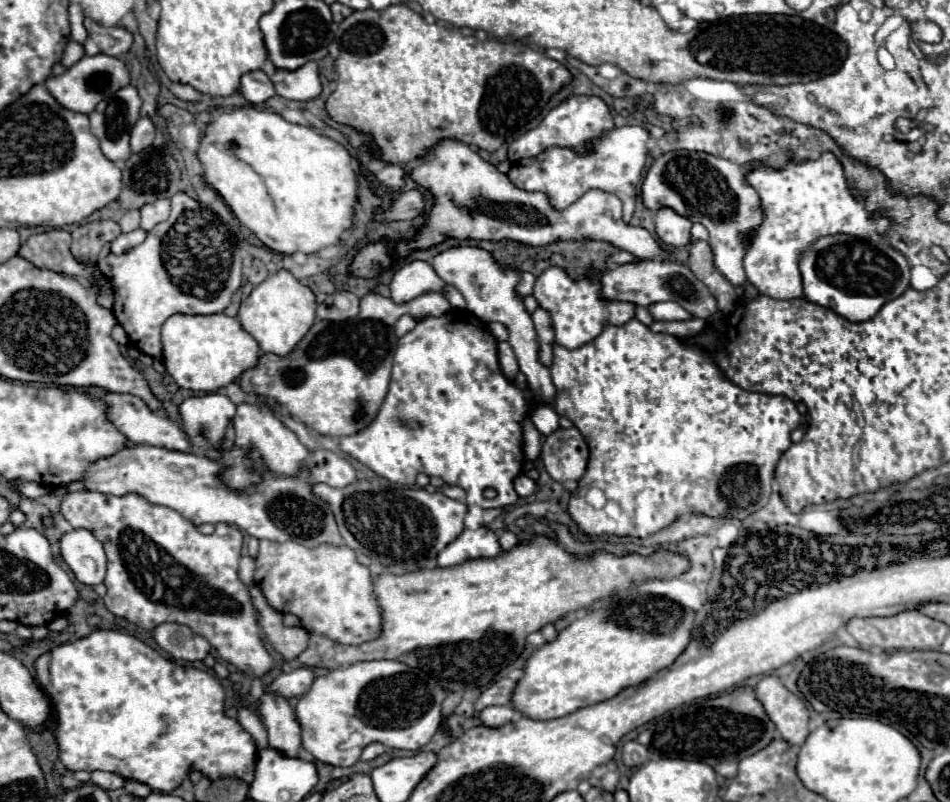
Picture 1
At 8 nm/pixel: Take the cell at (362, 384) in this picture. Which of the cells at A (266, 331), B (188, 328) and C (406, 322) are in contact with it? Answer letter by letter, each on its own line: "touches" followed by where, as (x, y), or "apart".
A: touches (294, 347)
B: touches (251, 366)
C: touches (398, 319)

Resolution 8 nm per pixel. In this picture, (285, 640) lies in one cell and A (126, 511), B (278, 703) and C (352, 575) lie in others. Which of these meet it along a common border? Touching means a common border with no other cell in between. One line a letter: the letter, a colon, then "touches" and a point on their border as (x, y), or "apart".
A: touches (258, 614)
B: apart
C: touches (266, 599)

